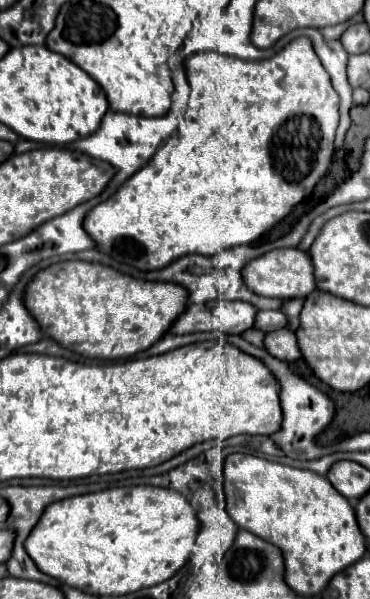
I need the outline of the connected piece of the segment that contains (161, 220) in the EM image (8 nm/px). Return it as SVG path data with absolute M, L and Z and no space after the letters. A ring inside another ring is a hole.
M298 37L290 41L278 55L272 59L264 61L240 61L236 57L220 55L214 51L206 53L194 53L186 59L186 79L190 85L190 99L188 99L188 109L178 117L178 127L174 133L168 137L168 141L162 143L160 151L140 169L132 179L128 179L112 197L108 197L104 203L96 205L94 209L88 211L84 219L84 231L92 237L96 243L96 249L104 255L110 255L118 263L126 263L130 267L136 267L140 271L150 271L150 269L162 269L176 261L178 257L184 257L188 253L198 253L198 255L216 255L222 249L230 249L236 245L246 245L256 241L262 233L266 233L270 227L274 227L278 221L282 221L294 205L298 205L304 197L308 197L314 189L314 185L322 179L322 175L330 167L330 157L334 153L334 133L338 127L338 95L330 85L330 77L324 71L320 59L316 57L312 43L308 37Z

